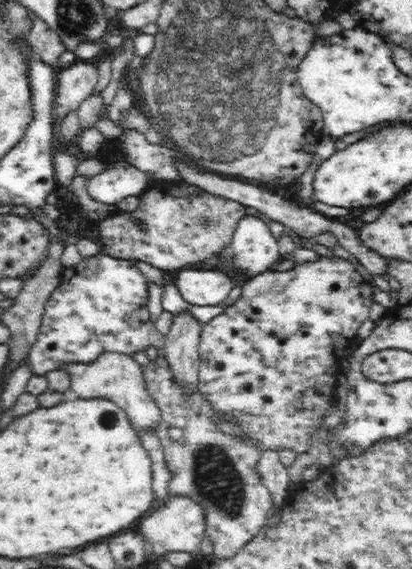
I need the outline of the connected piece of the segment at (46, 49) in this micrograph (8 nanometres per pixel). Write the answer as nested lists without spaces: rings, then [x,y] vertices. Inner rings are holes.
[[[37,16],[32,20],[31,30],[26,38],[29,40],[29,46],[39,56],[39,59],[45,61],[51,67],[57,67],[59,56],[67,51],[59,34]]]

